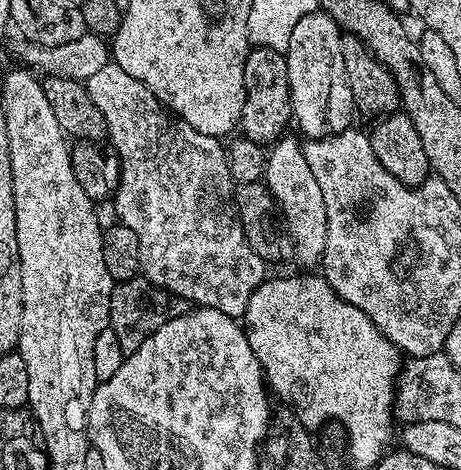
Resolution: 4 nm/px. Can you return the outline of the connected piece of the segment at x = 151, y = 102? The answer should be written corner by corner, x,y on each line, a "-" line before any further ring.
113,64
99,65
92,72
92,76
85,79
84,85
88,96
92,98
96,107
100,108
104,114
104,120
107,121
109,145
118,154
120,173
118,176
118,189
112,195
112,203
114,202
114,210
118,213
117,221
121,225
132,228
132,232
136,232
136,240
140,240
141,277
148,279
154,286
164,288
169,294
175,294
186,299
187,303
193,304
195,307
216,308
228,316
241,319
248,308
248,302
252,300
252,294
256,292
256,288
260,283
265,282
268,277
268,271
266,271
268,262
252,248
252,244
246,239
242,222
238,219
238,211
234,204
236,183
230,177
228,154
222,146
223,143
204,132
196,132
196,128
192,128
192,124
181,120
172,120
170,111
162,105
160,100
156,100
154,93
144,84
140,84
140,80
136,80
136,76
128,76
128,72
124,72
124,68

